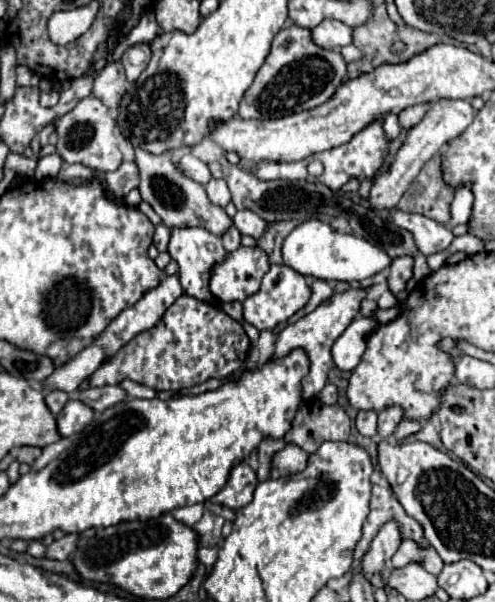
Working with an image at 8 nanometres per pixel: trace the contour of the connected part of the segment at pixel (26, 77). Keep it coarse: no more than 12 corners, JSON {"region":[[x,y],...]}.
{"region":[[17,67],[17,85],[37,85],[29,67]]}

